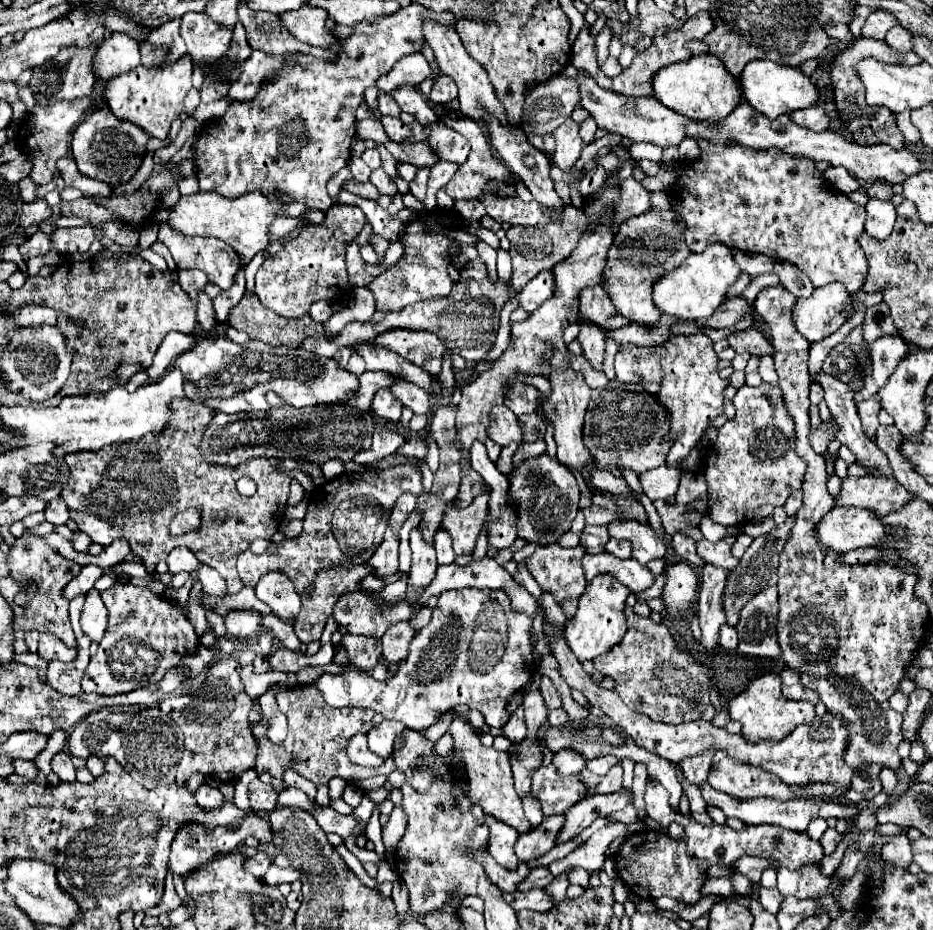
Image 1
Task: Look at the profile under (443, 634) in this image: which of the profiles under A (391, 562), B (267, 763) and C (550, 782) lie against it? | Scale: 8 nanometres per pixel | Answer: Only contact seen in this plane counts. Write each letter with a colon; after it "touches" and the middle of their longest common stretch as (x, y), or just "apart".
A: apart
B: touches (339, 707)
C: apart

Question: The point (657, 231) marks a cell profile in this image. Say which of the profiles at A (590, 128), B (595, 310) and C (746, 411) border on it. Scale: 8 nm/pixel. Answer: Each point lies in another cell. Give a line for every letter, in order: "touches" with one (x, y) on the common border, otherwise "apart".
A: apart
B: touches (613, 303)
C: apart

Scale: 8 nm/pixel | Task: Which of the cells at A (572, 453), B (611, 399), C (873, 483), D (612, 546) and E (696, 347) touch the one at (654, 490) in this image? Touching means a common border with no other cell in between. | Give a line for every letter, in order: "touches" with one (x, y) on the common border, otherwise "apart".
A: apart
B: touches (651, 468)
C: apart
D: apart
E: touches (671, 466)

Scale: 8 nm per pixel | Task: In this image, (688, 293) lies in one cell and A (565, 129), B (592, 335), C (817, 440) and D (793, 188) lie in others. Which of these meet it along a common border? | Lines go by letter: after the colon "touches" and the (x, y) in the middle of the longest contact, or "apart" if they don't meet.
A: apart
B: apart
C: apart
D: touches (709, 245)

